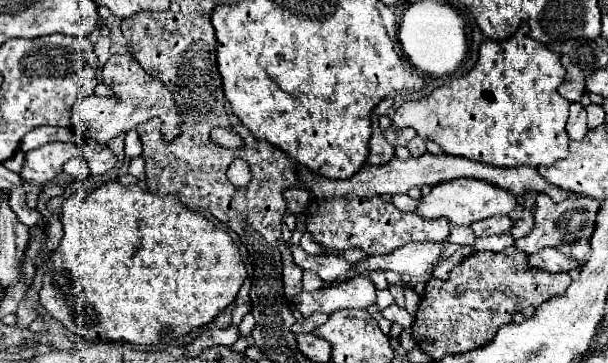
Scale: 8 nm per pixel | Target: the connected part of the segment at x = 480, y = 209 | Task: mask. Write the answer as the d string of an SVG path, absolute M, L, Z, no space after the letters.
M453 179L449 183L441 183L431 189L429 195L425 195L419 203L415 213L423 219L439 219L445 217L453 225L471 225L479 219L487 219L493 215L509 215L517 205L517 197L509 195L507 191L501 191L501 187L485 185L477 179Z

